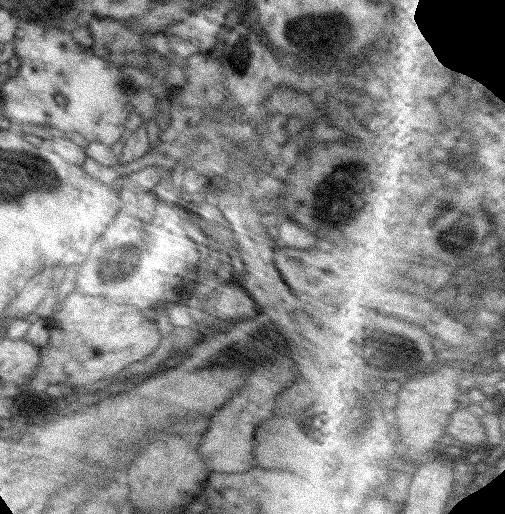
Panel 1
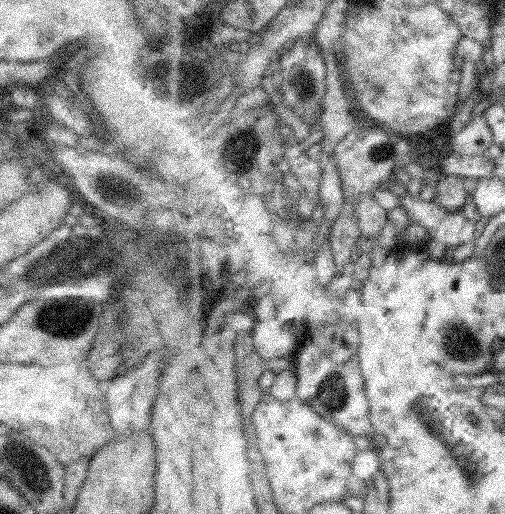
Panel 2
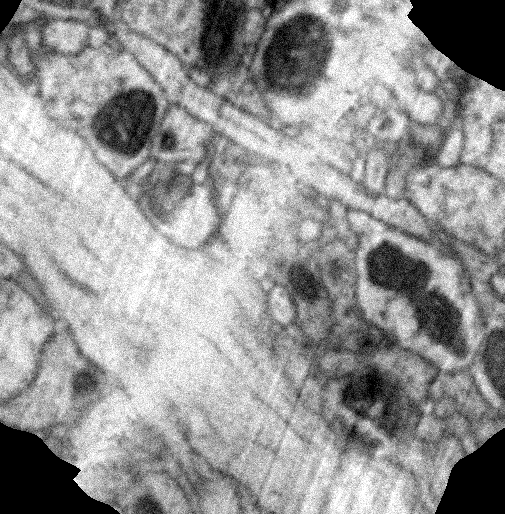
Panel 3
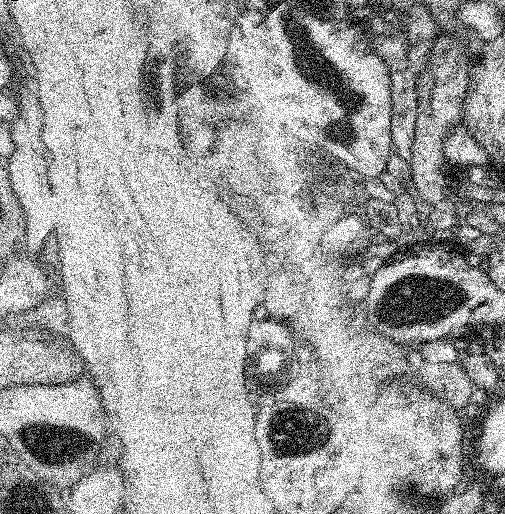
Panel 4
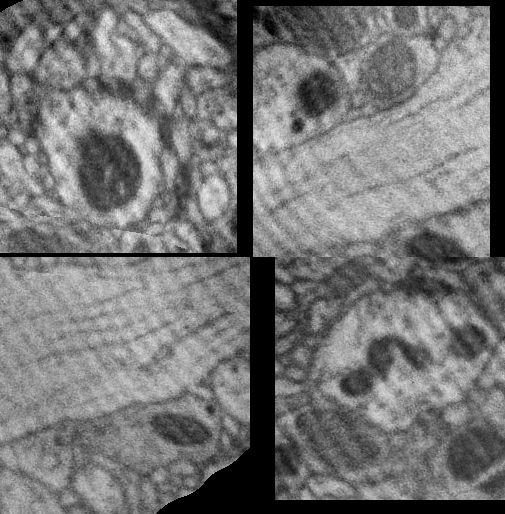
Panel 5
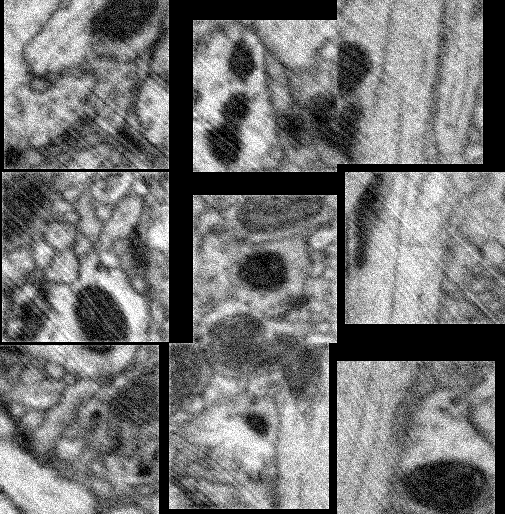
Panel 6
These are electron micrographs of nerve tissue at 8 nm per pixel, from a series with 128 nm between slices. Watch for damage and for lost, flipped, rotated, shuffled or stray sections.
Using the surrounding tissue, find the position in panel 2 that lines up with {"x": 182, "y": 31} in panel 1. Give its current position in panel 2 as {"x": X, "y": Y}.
{"x": 435, "y": 181}

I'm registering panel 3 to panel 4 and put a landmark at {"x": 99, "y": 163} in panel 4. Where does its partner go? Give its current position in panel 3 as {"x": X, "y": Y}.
{"x": 263, "y": 443}

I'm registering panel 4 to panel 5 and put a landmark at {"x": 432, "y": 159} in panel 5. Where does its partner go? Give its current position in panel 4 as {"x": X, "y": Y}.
{"x": 176, "y": 392}

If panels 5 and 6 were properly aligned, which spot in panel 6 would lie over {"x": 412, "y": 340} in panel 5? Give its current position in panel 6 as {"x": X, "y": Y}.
{"x": 211, "y": 101}

